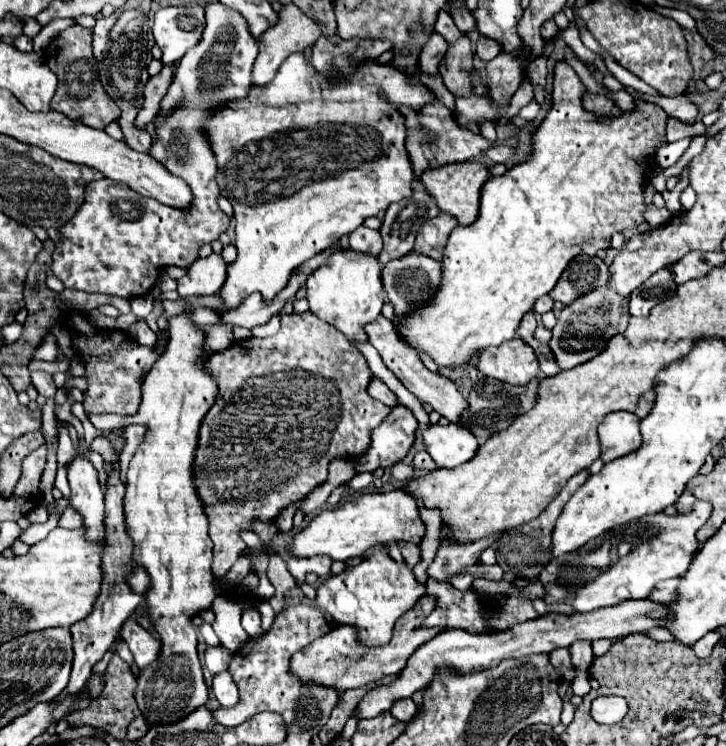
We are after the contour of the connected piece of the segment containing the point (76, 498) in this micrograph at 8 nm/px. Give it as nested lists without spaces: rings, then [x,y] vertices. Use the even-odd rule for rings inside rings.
[[[82,454],[68,464],[70,506],[82,514],[86,540],[104,536],[104,492],[98,482],[98,472]]]

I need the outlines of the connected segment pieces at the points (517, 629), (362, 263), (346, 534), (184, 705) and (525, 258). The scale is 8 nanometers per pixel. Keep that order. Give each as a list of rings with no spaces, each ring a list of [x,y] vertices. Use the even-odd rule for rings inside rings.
[[[626,600],[622,604],[610,606],[610,608],[598,608],[592,612],[578,612],[574,616],[564,616],[564,614],[544,614],[534,620],[516,624],[514,628],[508,628],[506,632],[484,632],[484,634],[472,634],[472,632],[462,632],[462,630],[446,630],[432,638],[430,642],[422,644],[408,660],[406,668],[402,670],[400,678],[392,682],[390,686],[380,686],[370,690],[358,704],[354,716],[358,718],[374,718],[386,710],[390,710],[394,700],[408,698],[416,690],[424,690],[430,680],[434,678],[434,668],[444,668],[444,666],[454,666],[460,672],[470,672],[470,670],[486,670],[494,668],[498,662],[506,658],[522,658],[528,654],[542,654],[542,652],[552,652],[562,646],[570,646],[576,640],[598,640],[598,638],[622,638],[628,634],[644,632],[650,628],[656,628],[662,624],[660,620],[650,618],[648,614],[656,610],[662,604],[650,602],[650,600]]]
[[[342,248],[342,252],[334,252],[334,256],[330,256],[326,264],[316,268],[308,276],[306,290],[310,312],[340,330],[350,342],[366,342],[368,336],[364,332],[364,324],[376,320],[384,304],[382,266],[372,254]]]
[[[392,490],[382,494],[366,494],[356,502],[346,502],[340,508],[324,510],[316,516],[300,534],[294,536],[292,552],[298,558],[312,558],[326,554],[332,560],[350,560],[364,554],[374,544],[392,542],[412,542],[422,544],[426,536],[426,526],[420,520],[416,500],[406,490]]]
[[[188,314],[170,316],[168,328],[170,328],[170,340],[166,344],[166,350],[162,352],[162,358],[156,360],[152,370],[148,372],[144,384],[142,384],[142,404],[140,412],[136,416],[120,416],[118,414],[100,414],[90,416],[90,422],[96,430],[108,430],[125,428],[129,425],[144,425],[148,428],[144,441],[136,451],[128,476],[126,476],[126,496],[124,496],[124,512],[126,512],[126,530],[130,532],[130,538],[134,542],[134,560],[142,564],[150,576],[150,592],[146,592],[148,602],[148,614],[154,626],[154,632],[162,644],[160,656],[140,670],[138,674],[138,686],[134,692],[136,704],[142,710],[142,716],[146,718],[148,726],[154,724],[174,724],[182,720],[182,716],[188,716],[194,712],[194,708],[200,708],[208,702],[210,692],[202,676],[202,666],[198,660],[196,650],[196,630],[192,624],[192,618],[200,614],[202,610],[210,610],[212,600],[216,598],[214,590],[214,576],[212,576],[212,540],[208,536],[208,518],[202,512],[202,500],[196,494],[196,488],[192,484],[192,460],[194,460],[194,448],[198,444],[198,426],[202,422],[202,416],[206,410],[214,404],[218,386],[216,382],[206,374],[206,354],[202,350],[204,334],[198,330],[198,324],[192,322]]]
[[[560,62],[556,64],[556,76],[554,76],[554,102],[552,108],[546,116],[546,120],[540,124],[540,128],[534,134],[534,152],[530,156],[528,162],[518,164],[514,168],[510,168],[504,176],[492,176],[488,178],[488,182],[482,188],[482,202],[480,202],[480,216],[474,224],[470,226],[458,226],[454,228],[454,232],[448,238],[448,244],[444,248],[444,256],[442,256],[442,288],[438,288],[434,300],[430,300],[430,304],[426,304],[426,308],[414,308],[414,312],[410,312],[410,316],[404,316],[402,320],[398,320],[396,330],[400,334],[400,338],[414,350],[420,350],[424,354],[428,354],[438,366],[462,366],[466,362],[470,362],[478,352],[482,352],[484,348],[490,346],[498,346],[506,340],[512,340],[516,336],[516,330],[524,318],[526,312],[532,310],[534,302],[548,294],[554,284],[558,282],[560,274],[564,272],[564,268],[568,266],[568,262],[578,256],[578,254],[588,254],[588,256],[596,256],[598,250],[608,248],[610,246],[610,236],[614,232],[624,232],[624,230],[634,230],[638,224],[644,222],[642,212],[644,212],[644,200],[642,200],[642,188],[644,188],[644,172],[650,168],[650,158],[646,154],[654,154],[660,146],[666,146],[666,134],[664,134],[664,126],[666,126],[666,114],[662,114],[664,118],[656,118],[656,104],[646,104],[646,102],[636,102],[636,110],[632,112],[624,112],[618,118],[600,118],[594,116],[590,112],[584,110],[582,106],[582,94],[584,94],[584,86],[580,82],[580,78],[574,74],[574,70],[566,64]]]

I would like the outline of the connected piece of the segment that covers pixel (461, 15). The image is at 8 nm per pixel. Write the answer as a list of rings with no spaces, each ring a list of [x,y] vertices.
[[[448,8],[450,16],[454,18],[454,24],[458,26],[460,32],[472,32],[476,28],[476,22],[472,18],[472,14],[464,8]]]

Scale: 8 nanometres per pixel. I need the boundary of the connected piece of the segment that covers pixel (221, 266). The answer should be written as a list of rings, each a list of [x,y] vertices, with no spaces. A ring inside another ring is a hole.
[[[220,254],[198,258],[184,278],[178,280],[178,294],[186,296],[210,296],[216,294],[226,280],[226,264]]]

